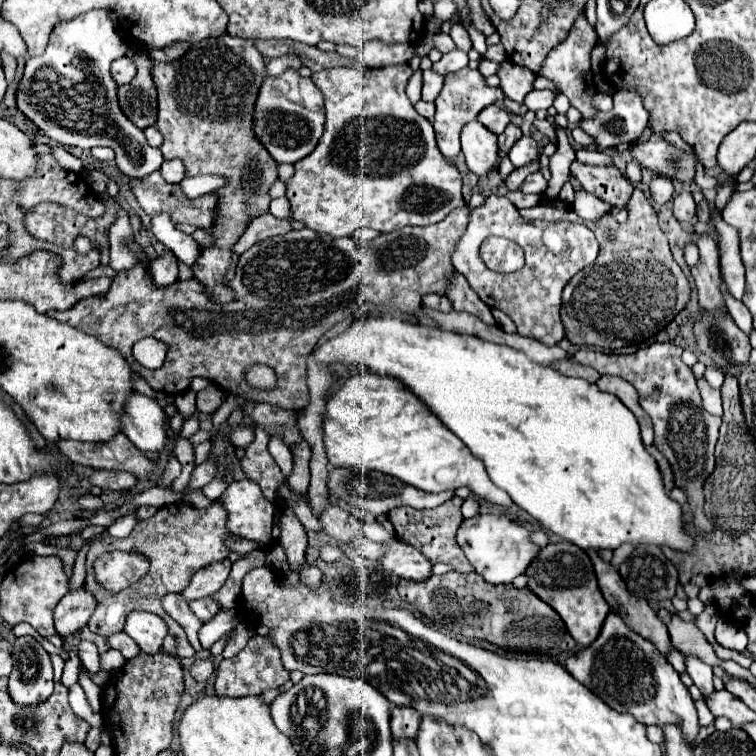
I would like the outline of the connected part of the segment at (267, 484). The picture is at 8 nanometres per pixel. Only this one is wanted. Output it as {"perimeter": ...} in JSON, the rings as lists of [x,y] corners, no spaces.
{"perimeter":[[[258,426],[254,428],[254,436],[256,436],[254,442],[246,448],[246,454],[242,458],[242,470],[244,470],[246,478],[254,480],[260,486],[260,490],[264,492],[264,496],[270,502],[276,502],[274,494],[284,476],[268,452],[270,436]]]}

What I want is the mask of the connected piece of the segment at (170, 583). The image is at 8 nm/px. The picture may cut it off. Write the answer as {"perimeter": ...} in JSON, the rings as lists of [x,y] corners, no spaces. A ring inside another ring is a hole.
{"perimeter":[[[214,500],[210,502],[208,508],[194,508],[190,504],[184,504],[184,502],[178,502],[178,504],[170,504],[170,506],[164,506],[160,508],[152,518],[148,520],[142,520],[134,526],[132,534],[126,536],[126,538],[112,538],[112,536],[106,536],[102,540],[96,540],[92,542],[90,550],[88,550],[88,556],[86,556],[86,582],[84,586],[94,592],[94,596],[98,598],[98,606],[88,622],[88,628],[100,636],[112,636],[112,634],[118,634],[124,630],[124,618],[132,612],[132,610],[146,610],[146,612],[154,612],[158,614],[166,626],[168,626],[168,634],[164,638],[164,650],[170,654],[170,656],[176,656],[176,658],[194,658],[194,648],[188,644],[186,640],[186,632],[182,630],[180,624],[176,624],[174,618],[170,618],[162,606],[160,606],[160,598],[166,594],[166,592],[182,592],[186,588],[186,584],[190,582],[190,576],[210,564],[210,562],[218,562],[218,560],[226,560],[234,550],[230,550],[226,546],[226,538],[234,536],[228,526],[228,512],[226,508],[222,506],[220,500]],[[114,550],[120,550],[120,552],[136,552],[136,554],[144,554],[148,560],[150,560],[150,570],[146,572],[144,578],[140,578],[138,582],[134,582],[132,586],[120,590],[118,594],[106,590],[102,584],[98,584],[96,580],[96,574],[94,574],[94,560],[100,558],[102,554],[106,552],[114,552]]]}

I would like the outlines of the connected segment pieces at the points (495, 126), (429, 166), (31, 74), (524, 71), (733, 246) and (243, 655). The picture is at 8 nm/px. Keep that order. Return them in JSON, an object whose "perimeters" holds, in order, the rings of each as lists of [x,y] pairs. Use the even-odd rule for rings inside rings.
{"perimeters":[[[[492,104],[492,106],[486,106],[480,114],[478,114],[478,120],[488,128],[492,130],[494,134],[502,134],[504,128],[510,124],[510,116],[504,108]]],[[[408,64],[372,68],[366,78],[352,66],[312,74],[314,84],[324,94],[326,126],[316,150],[294,164],[296,174],[286,182],[286,198],[290,200],[294,220],[300,220],[314,232],[346,238],[362,226],[378,232],[392,232],[404,226],[430,226],[464,204],[460,192],[462,180],[456,166],[438,152],[432,124],[414,110],[404,92],[412,74],[414,70]]],[[[106,8],[80,14],[72,20],[60,20],[50,34],[46,52],[28,58],[22,82],[16,92],[18,108],[58,144],[94,148],[110,146],[116,152],[116,164],[130,178],[146,176],[158,170],[164,162],[160,148],[152,148],[144,132],[134,128],[122,116],[116,98],[116,82],[110,76],[110,64],[122,58],[128,42],[118,34],[114,20]],[[64,78],[74,86],[64,86]]],[[[510,60],[500,62],[500,70],[498,70],[498,78],[500,78],[500,86],[504,90],[504,94],[514,100],[520,102],[524,100],[524,96],[534,88],[534,74],[528,68],[522,68]]],[[[712,210],[712,222],[722,238],[720,246],[720,270],[722,278],[728,286],[728,292],[736,298],[742,300],[744,296],[744,264],[740,260],[740,248],[738,248],[738,234],[734,228],[730,228],[720,214]]],[[[252,636],[248,640],[248,644],[230,660],[222,660],[222,664],[218,666],[218,674],[216,674],[216,694],[218,696],[258,696],[266,690],[278,688],[280,684],[288,682],[290,674],[282,668],[280,662],[280,652],[268,642],[268,638],[264,636]],[[258,650],[260,650],[260,660],[258,660]]]]}

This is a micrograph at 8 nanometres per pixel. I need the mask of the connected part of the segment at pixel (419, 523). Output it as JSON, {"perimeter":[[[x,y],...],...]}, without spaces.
{"perimeter":[[[454,496],[452,500],[448,500],[446,504],[434,508],[434,510],[414,510],[414,508],[402,506],[402,508],[392,508],[388,512],[388,516],[390,516],[390,522],[394,524],[398,540],[408,542],[414,548],[418,548],[432,564],[444,562],[444,564],[452,566],[452,570],[456,570],[460,574],[470,574],[470,572],[474,572],[474,568],[470,566],[468,558],[464,556],[464,552],[460,550],[460,546],[456,542],[456,530],[464,520],[462,514],[460,514],[462,502],[464,502],[462,498]]]}

